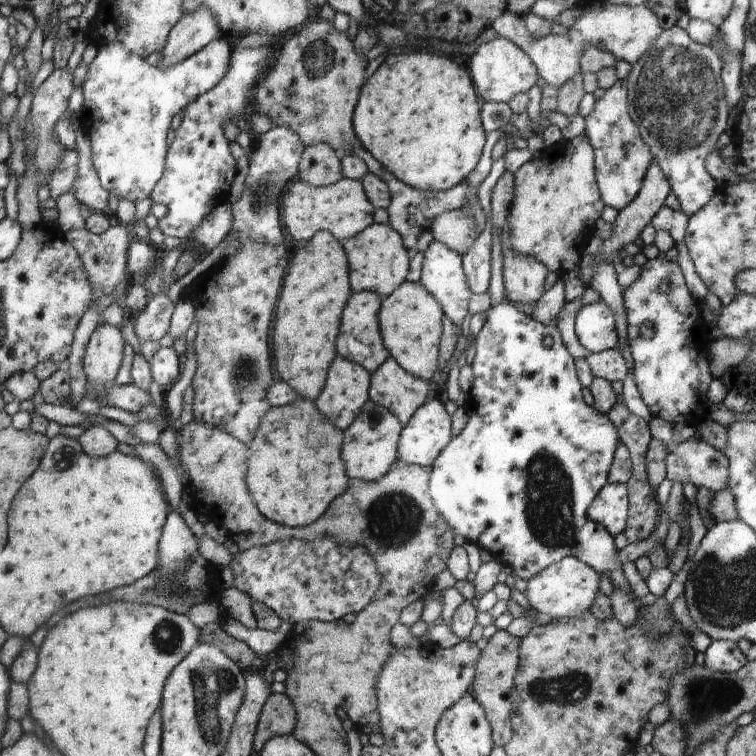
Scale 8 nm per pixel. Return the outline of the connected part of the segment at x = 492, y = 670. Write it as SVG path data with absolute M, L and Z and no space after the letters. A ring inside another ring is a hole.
M498 630L489 639L486 648L482 650L482 659L478 663L478 675L473 684L472 694L482 704L487 712L488 720L493 729L493 739L496 747L506 747L506 744L513 736L511 724L511 697L510 692L513 688L517 669L519 666L519 644L521 640L511 636L507 630Z

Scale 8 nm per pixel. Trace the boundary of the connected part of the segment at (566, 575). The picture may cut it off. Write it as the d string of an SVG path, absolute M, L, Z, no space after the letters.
M568 557L560 560L559 563L553 563L526 581L528 582L528 586L526 586L524 594L528 605L532 609L535 609L536 613L546 614L546 616L552 617L552 619L564 619L583 615L584 612L591 609L595 597L599 595L600 592L599 574L596 573L590 565L584 564L583 561L580 561L576 557Z

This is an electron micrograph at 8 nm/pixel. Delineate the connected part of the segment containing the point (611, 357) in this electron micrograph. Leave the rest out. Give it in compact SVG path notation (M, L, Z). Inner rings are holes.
M618 346L600 353L588 354L585 360L594 378L606 380L610 384L615 381L623 382L629 373Z

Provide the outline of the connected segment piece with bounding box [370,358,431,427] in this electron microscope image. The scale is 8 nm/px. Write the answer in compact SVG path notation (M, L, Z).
M388 358L372 374L371 400L394 414L402 427L428 400L430 384L402 369L394 358Z

